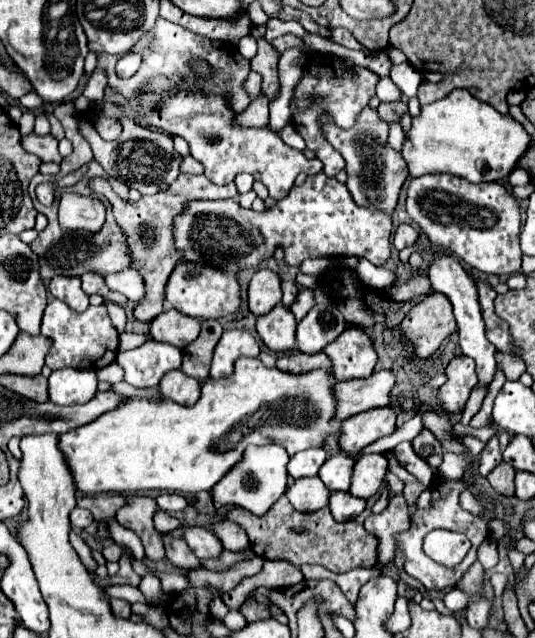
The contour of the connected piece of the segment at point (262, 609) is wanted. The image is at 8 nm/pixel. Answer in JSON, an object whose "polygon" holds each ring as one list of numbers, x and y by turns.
{"polygon":[[251,592,251,594,247,596,247,600,245,600,243,606,239,608,239,612,247,618,247,622,261,620,261,618,269,618,269,606,263,604,263,602,257,602,255,592]]}

